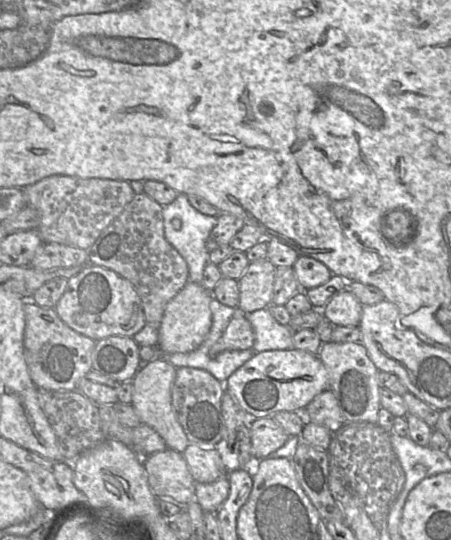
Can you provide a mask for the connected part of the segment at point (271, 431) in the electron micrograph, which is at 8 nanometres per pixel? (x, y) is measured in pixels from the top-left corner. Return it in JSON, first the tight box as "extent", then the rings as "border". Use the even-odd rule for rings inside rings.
{"extent":[250,417,290,458],"border":[[[273,417],[257,418],[250,426],[252,456],[268,458],[290,438]]]}

